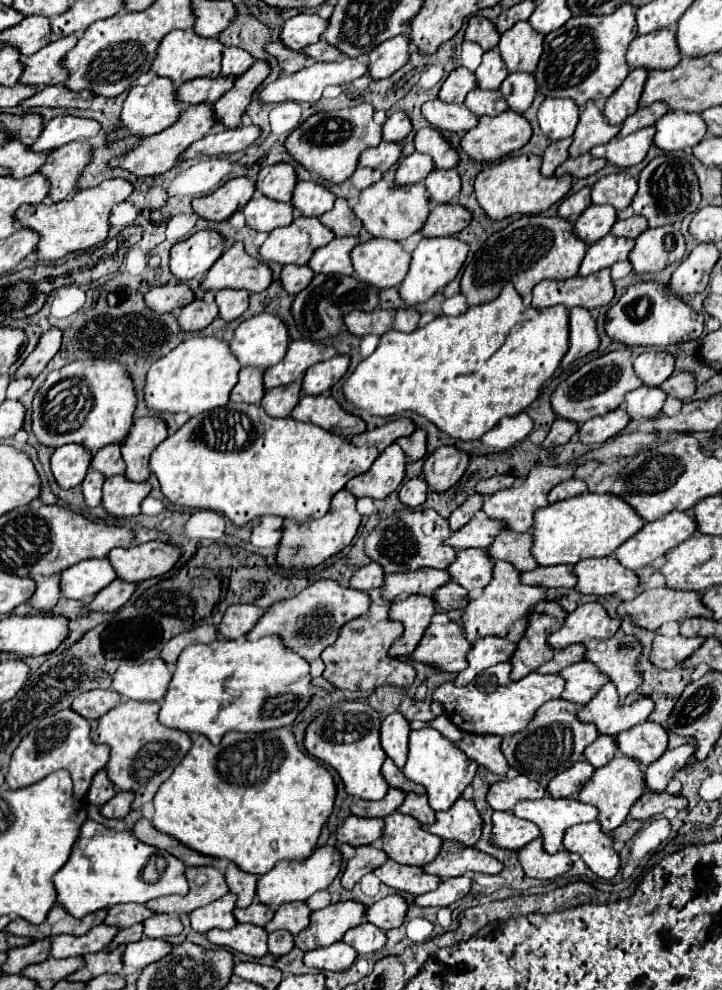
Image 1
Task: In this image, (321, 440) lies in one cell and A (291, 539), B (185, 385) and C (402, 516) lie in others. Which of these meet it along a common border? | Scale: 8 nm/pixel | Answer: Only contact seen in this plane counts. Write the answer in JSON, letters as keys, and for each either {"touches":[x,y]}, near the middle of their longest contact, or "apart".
{"A":{"touches":[318,517]},"B":{"touches":[209,409]},"C":"apart"}

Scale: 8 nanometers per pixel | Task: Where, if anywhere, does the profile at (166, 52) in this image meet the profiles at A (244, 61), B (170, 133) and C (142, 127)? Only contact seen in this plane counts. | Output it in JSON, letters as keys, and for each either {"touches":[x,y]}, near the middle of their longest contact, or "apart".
{"A":{"touches":[221,60]},"B":"apart","C":{"touches":[169,78]}}

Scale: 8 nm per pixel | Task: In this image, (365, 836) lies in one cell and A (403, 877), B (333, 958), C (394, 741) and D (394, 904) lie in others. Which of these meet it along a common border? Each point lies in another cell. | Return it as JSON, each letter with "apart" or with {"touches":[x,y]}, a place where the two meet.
{"A":"apart","B":"apart","C":"apart","D":"apart"}

